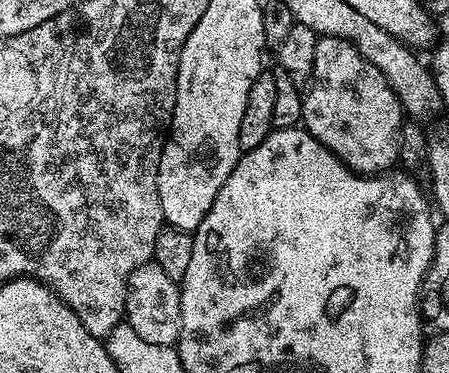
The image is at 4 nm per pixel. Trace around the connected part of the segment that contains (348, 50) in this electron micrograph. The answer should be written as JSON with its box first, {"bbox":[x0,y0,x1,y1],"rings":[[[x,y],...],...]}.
{"bbox":[302,37,404,175],"rings":[[[320,37],[317,49],[313,51],[311,80],[303,93],[302,128],[313,135],[313,139],[329,147],[329,151],[333,151],[333,155],[337,155],[337,159],[341,159],[341,163],[345,163],[354,173],[374,175],[388,172],[394,166],[391,164],[399,161],[399,136],[404,124],[403,107],[397,94],[389,87],[385,75],[381,75],[381,71],[377,71],[377,67],[348,41]]]}

